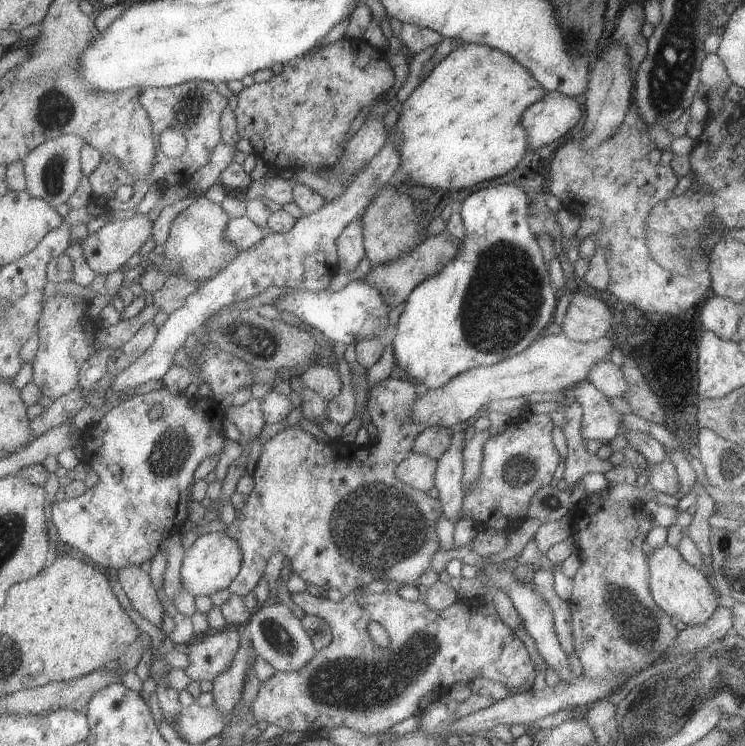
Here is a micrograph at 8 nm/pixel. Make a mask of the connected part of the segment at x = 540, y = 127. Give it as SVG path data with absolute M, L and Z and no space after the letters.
M547 91L541 100L537 100L521 114L521 128L525 130L527 136L527 146L529 148L539 148L550 144L554 140L568 133L571 128L577 125L581 118L580 100L573 99L560 93Z

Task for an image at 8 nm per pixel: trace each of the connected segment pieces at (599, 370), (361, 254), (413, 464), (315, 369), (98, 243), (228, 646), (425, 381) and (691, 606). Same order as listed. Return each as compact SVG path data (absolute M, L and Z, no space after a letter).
M609 359L595 362L589 368L586 380L591 382L606 398L621 397L621 394L627 390L620 368L614 366Z
M358 217L343 230L337 240L339 246L339 269L353 270L367 256L363 218Z
M413 453L397 468L397 478L400 478L401 482L427 493L435 487L435 474L437 474L436 460L423 454Z
M314 365L299 377L307 388L315 390L317 394L321 394L321 398L328 401L334 400L343 391L343 380L336 366Z
M156 211L147 214L138 214L132 218L115 219L108 222L97 232L89 234L81 243L86 262L96 275L106 275L111 272L119 271L119 268L129 262L133 254L137 254L141 247L153 237L153 228L155 228Z
M230 626L213 635L202 634L186 645L192 664L185 672L193 681L214 682L219 674L231 668L241 648L241 636L236 627Z
M495 186L495 188L485 188L477 190L473 194L469 194L461 202L461 223L464 229L463 239L460 241L461 250L457 254L457 258L453 262L449 262L445 266L443 272L439 272L437 276L425 280L423 284L417 286L417 289L409 296L405 308L400 316L399 324L397 325L397 333L394 336L392 346L395 350L396 365L401 366L405 372L413 378L419 380L420 387L423 390L431 388L437 389L446 386L453 378L456 378L475 366L490 366L500 362L501 360L513 357L515 354L526 350L544 331L549 324L549 320L553 318L555 312L555 299L553 296L553 285L549 278L549 272L546 269L545 260L543 260L543 252L537 244L537 236L531 232L527 218L530 216L531 203L528 200L527 193L523 194L519 188L515 186Z
M664 544L661 548L655 548L649 556L645 555L647 562L647 586L653 602L667 614L673 621L681 621L687 626L703 624L710 618L720 604L720 598L715 594L705 576L687 564L675 548Z

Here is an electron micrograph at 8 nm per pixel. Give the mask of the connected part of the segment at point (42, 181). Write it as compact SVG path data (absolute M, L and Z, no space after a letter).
M67 134L37 146L24 161L28 192L33 197L41 198L55 207L67 204L84 178L82 151L85 144L88 143L81 136Z

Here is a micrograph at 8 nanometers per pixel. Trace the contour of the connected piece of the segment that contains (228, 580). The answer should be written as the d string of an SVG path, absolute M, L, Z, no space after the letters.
M223 531L199 536L193 546L186 550L186 554L181 578L183 578L184 588L187 588L196 598L200 595L211 597L213 592L229 589L243 568L243 550L239 542Z

